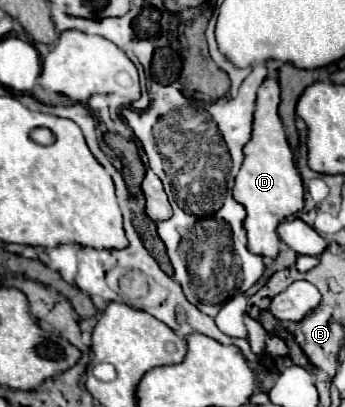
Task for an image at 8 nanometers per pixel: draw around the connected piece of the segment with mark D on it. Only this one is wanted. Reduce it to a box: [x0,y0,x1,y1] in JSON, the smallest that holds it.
[233,79,303,259]

